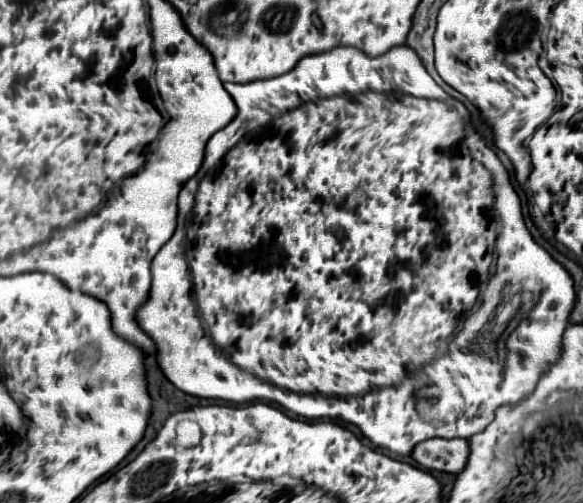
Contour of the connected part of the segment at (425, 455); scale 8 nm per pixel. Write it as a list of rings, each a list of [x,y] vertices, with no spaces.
[[[430,438],[412,450],[412,458],[428,470],[458,474],[468,458],[468,442],[460,438]]]

